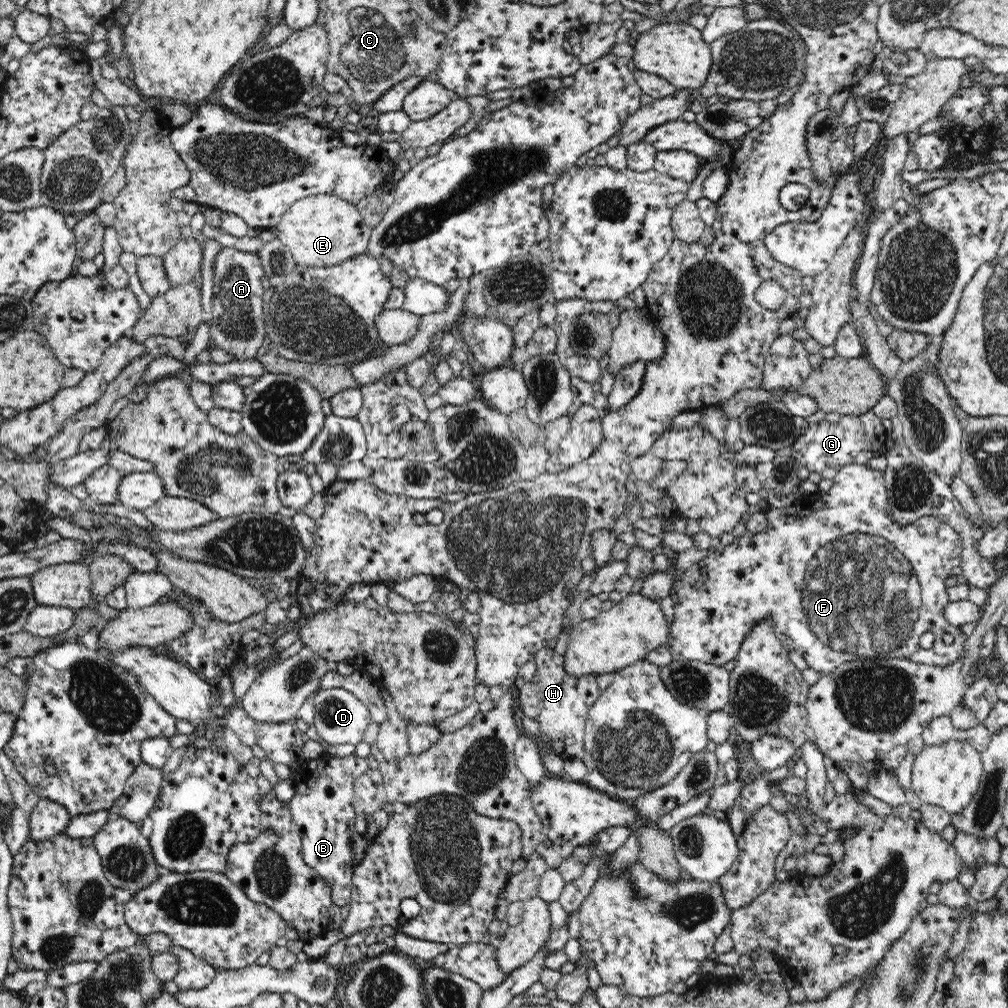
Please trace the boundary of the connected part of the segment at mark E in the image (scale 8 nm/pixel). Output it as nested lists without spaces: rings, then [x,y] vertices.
[[[311,195],[296,200],[276,227],[277,238],[292,254],[295,264],[334,266],[365,253],[371,236],[355,206],[335,195]]]

